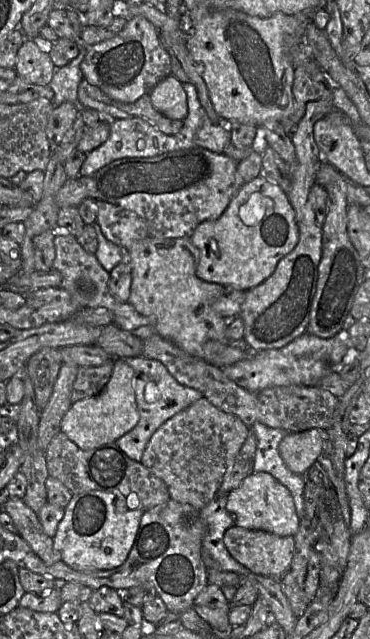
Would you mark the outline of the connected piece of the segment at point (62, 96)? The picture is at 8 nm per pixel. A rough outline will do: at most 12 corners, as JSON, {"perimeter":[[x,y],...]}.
{"perimeter":[[87,46],[77,58],[55,70],[49,83],[54,108],[64,102],[81,107],[77,91],[84,78],[80,64]]}

